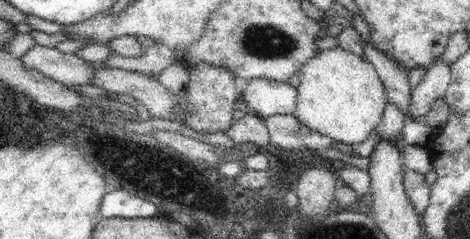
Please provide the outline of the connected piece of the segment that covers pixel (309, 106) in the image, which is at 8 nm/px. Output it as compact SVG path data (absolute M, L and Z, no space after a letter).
M340 47L320 51L303 66L299 80L292 115L305 129L352 147L368 140L380 125L388 100L374 65L365 58Z

